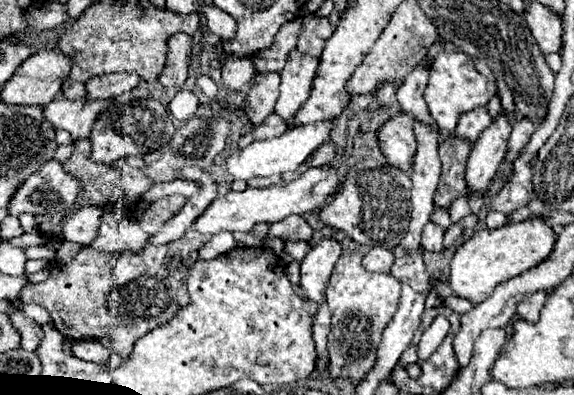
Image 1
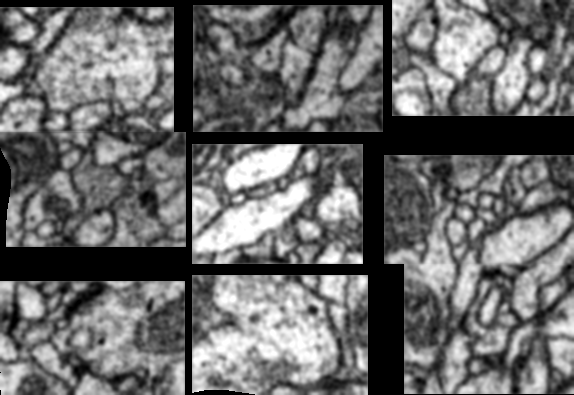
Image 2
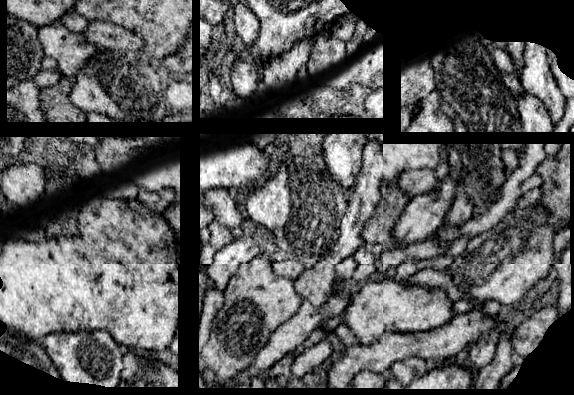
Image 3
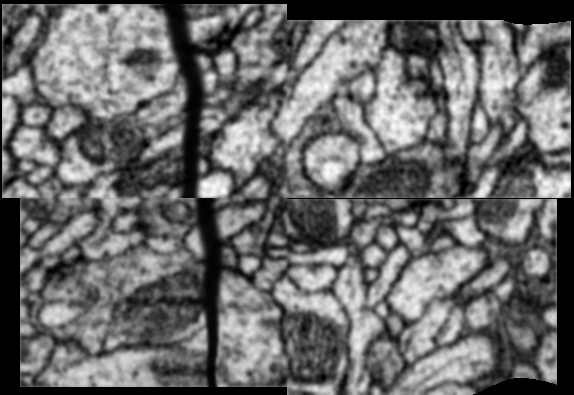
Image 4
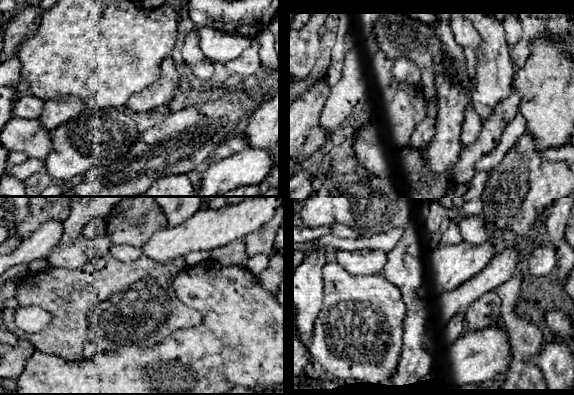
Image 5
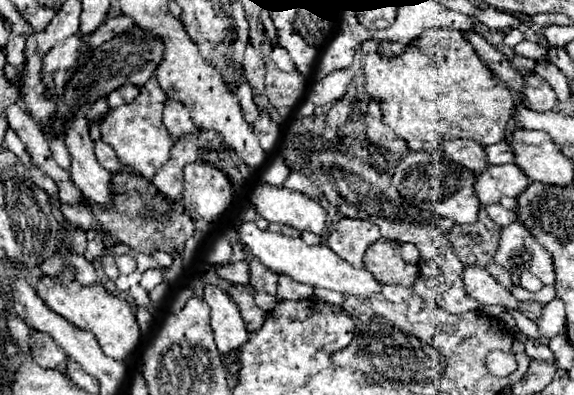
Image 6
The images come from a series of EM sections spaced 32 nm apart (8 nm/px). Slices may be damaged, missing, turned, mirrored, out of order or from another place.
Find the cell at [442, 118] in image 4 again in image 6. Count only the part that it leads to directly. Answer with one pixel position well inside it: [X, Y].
[106, 156]

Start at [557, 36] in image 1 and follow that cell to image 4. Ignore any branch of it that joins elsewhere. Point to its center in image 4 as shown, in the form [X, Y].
[471, 28]

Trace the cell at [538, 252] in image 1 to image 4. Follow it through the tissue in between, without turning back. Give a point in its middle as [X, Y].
[434, 277]

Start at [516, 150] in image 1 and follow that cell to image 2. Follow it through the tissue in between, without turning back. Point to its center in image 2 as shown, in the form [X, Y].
[539, 57]

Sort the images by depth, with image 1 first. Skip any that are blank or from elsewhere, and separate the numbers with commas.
1, 3, 2, 6, 5, 4

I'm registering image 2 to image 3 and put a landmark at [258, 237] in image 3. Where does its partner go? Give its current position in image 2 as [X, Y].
[341, 233]

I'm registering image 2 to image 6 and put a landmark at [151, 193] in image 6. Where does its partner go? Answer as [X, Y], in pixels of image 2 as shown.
[459, 94]

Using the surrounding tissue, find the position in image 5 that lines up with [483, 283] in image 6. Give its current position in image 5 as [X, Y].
[43, 240]

